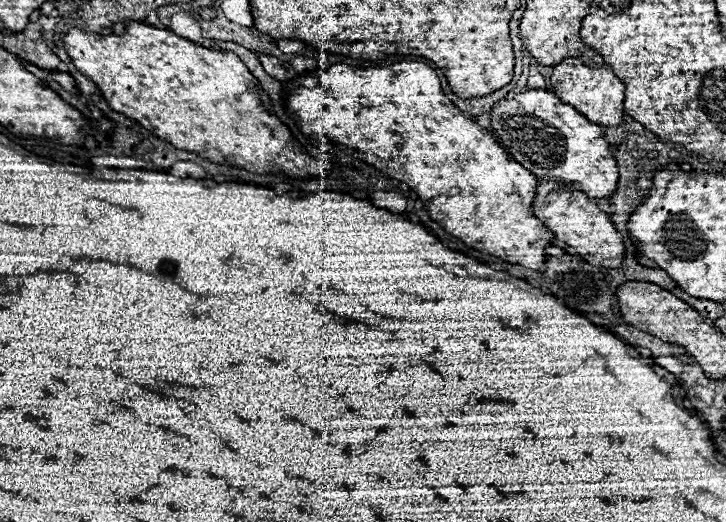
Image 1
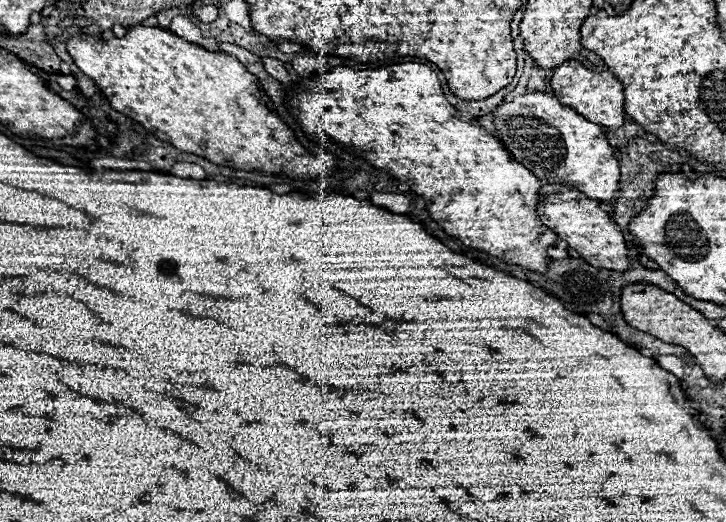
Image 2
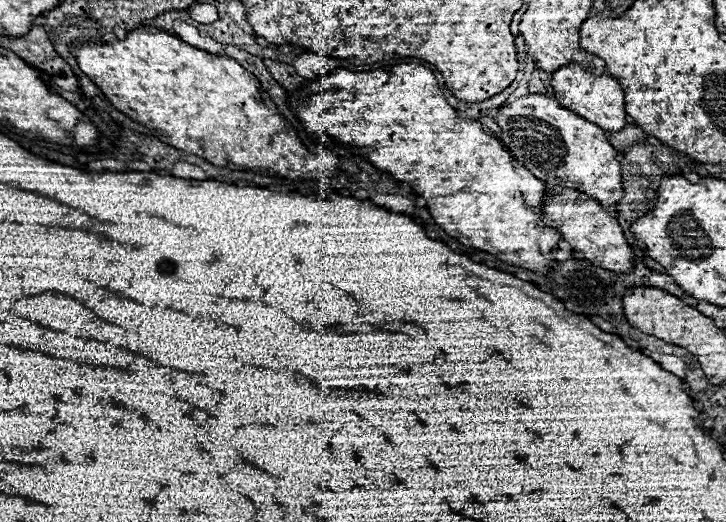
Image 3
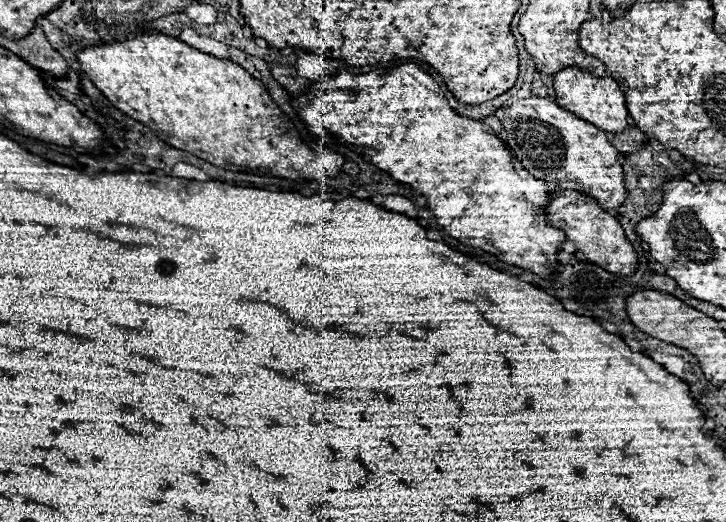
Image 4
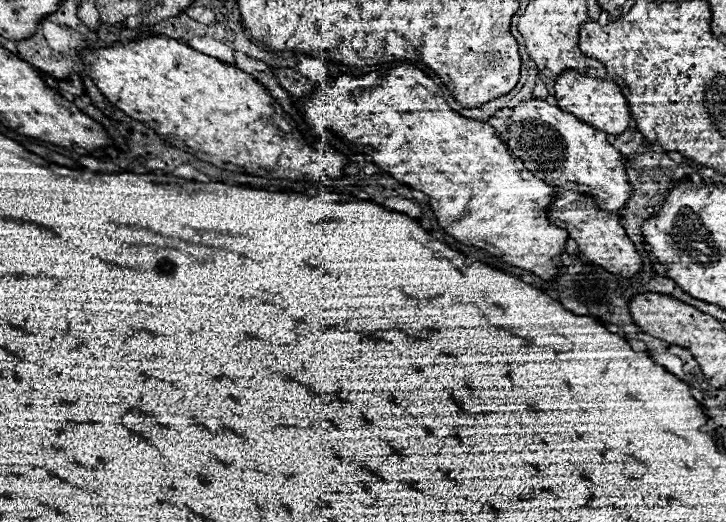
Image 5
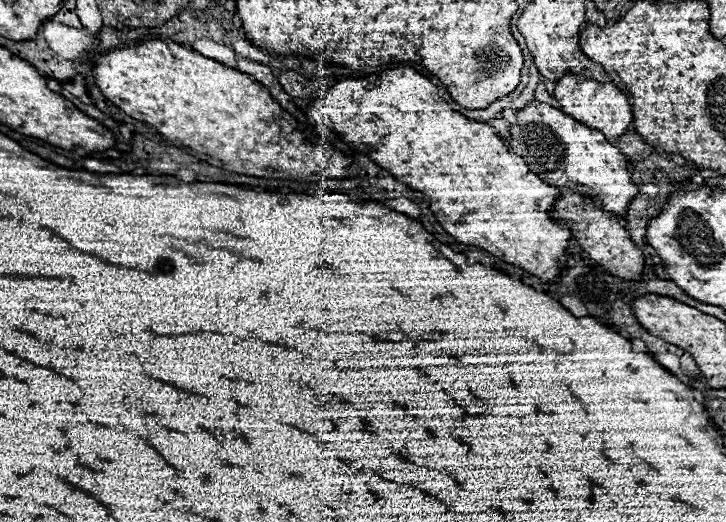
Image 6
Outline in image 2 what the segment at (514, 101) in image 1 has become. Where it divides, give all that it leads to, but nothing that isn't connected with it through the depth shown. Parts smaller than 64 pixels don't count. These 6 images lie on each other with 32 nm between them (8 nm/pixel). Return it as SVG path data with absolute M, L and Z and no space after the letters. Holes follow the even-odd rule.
M526 92L516 96L510 102L504 100L494 110L494 126L498 130L496 132L498 140L512 154L512 158L520 162L522 166L526 166L540 180L558 182L558 184L574 184L588 198L600 200L600 202L612 202L620 194L618 192L620 168L618 168L618 160L614 158L614 148L606 140L604 128L588 122L584 116L576 114L576 110L560 104L556 96L548 92Z

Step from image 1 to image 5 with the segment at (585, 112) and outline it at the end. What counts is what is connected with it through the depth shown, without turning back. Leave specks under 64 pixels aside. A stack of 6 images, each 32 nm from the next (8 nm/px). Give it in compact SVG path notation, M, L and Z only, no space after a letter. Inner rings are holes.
M564 70L564 74L556 78L554 90L556 90L554 96L556 96L558 106L574 114L578 120L600 128L606 134L614 134L614 136L622 134L628 128L630 108L628 108L626 96L622 94L622 88L614 80L600 80L600 78L584 76L576 70Z

